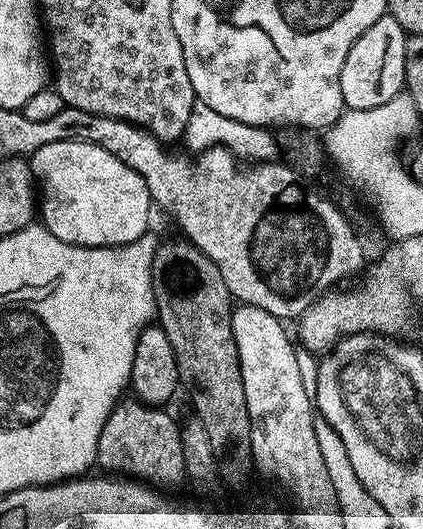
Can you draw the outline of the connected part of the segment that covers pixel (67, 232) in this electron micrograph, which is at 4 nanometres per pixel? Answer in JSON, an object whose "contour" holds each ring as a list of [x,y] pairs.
{"contour":[[[50,142],[28,157],[39,185],[39,220],[55,238],[68,244],[114,248],[146,235],[149,228],[149,191],[131,166],[119,162],[99,146],[87,142]]]}

